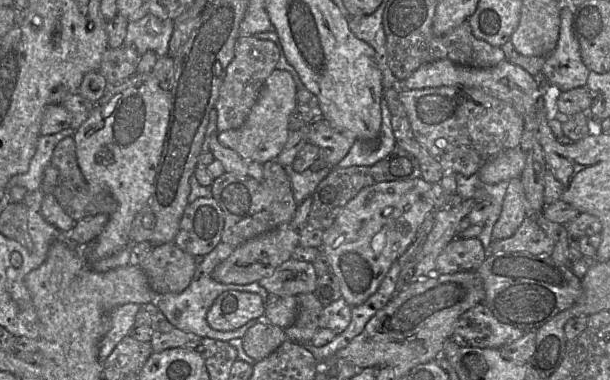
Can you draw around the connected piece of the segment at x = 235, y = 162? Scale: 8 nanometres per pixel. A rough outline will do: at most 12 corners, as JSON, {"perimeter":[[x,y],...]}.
{"perimeter":[[209,137],[208,150],[226,173],[262,179],[263,164],[245,160]]}

